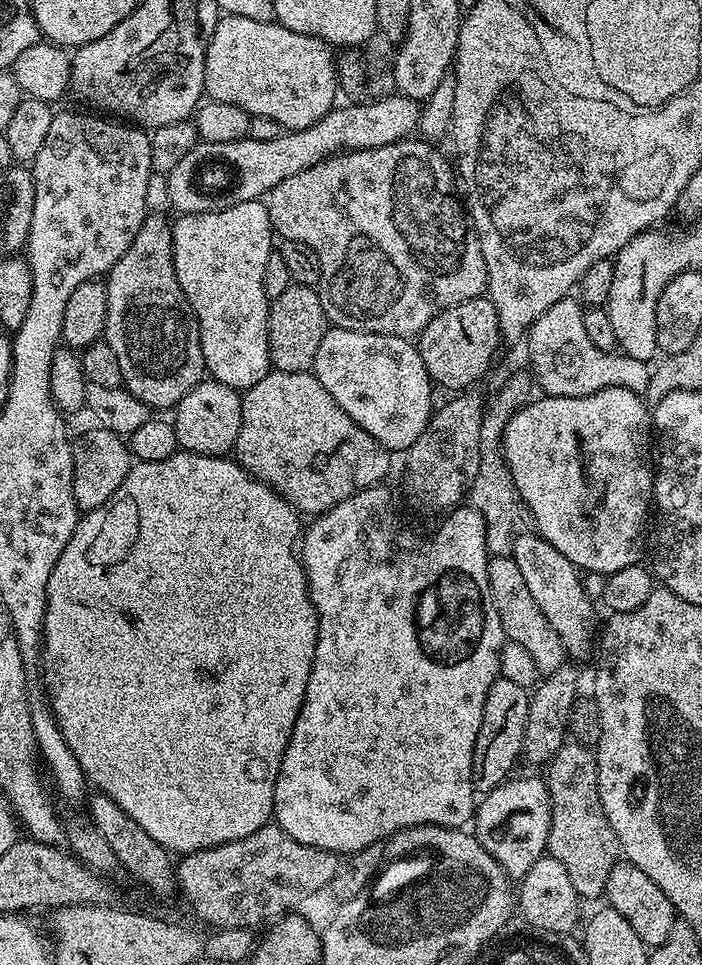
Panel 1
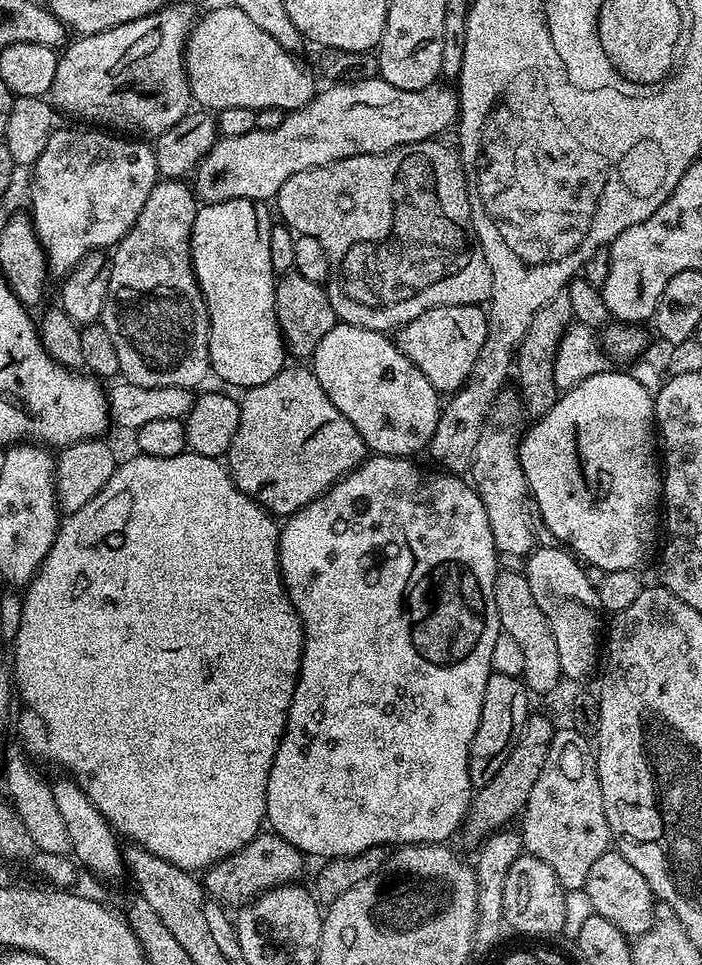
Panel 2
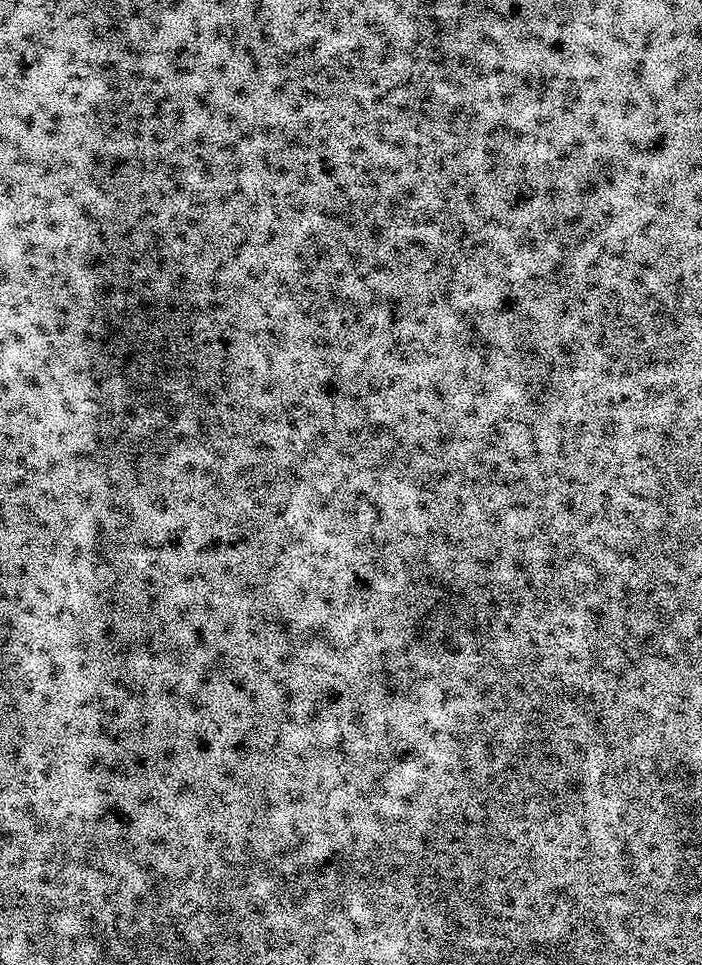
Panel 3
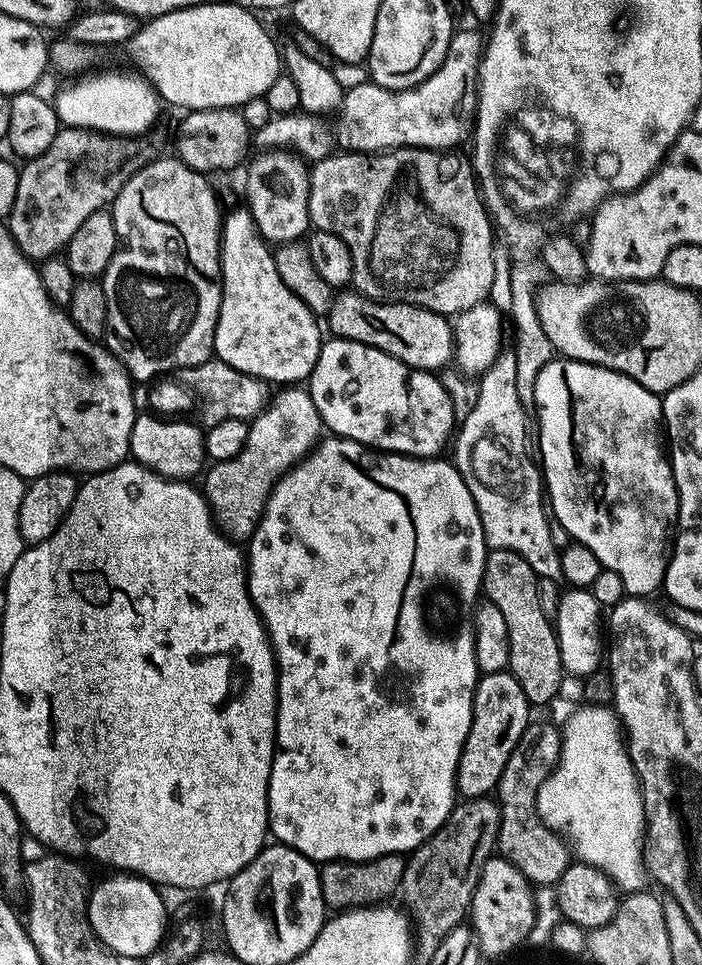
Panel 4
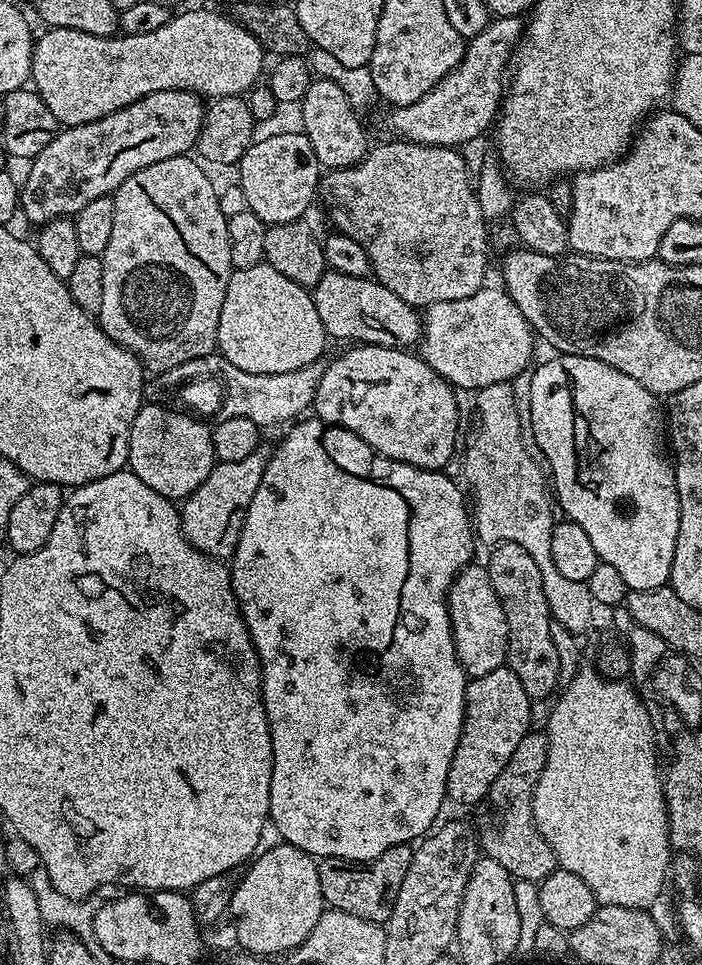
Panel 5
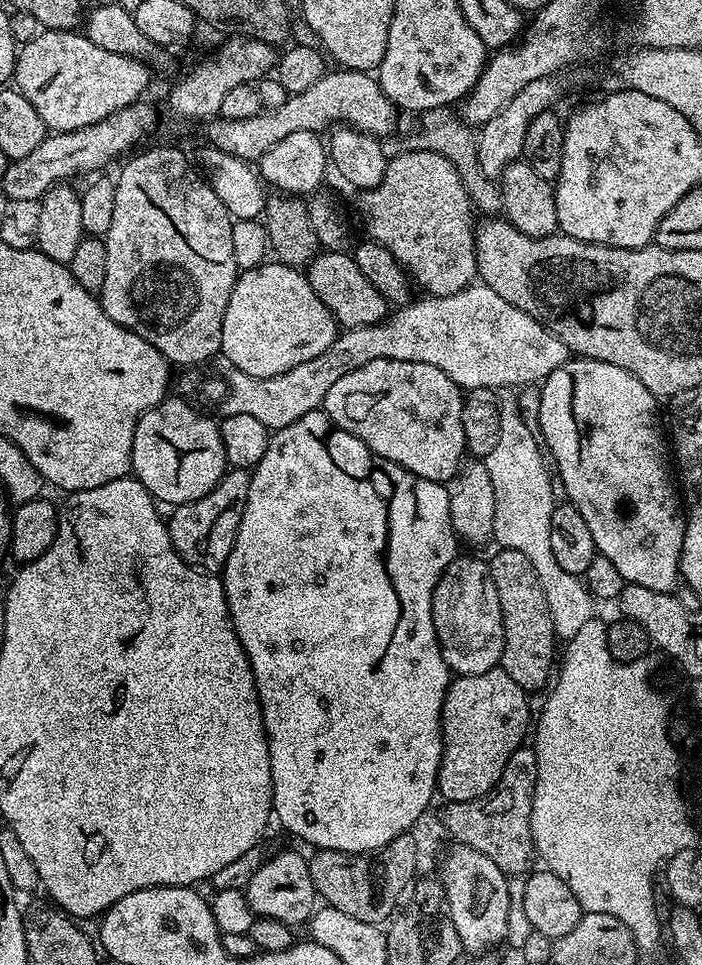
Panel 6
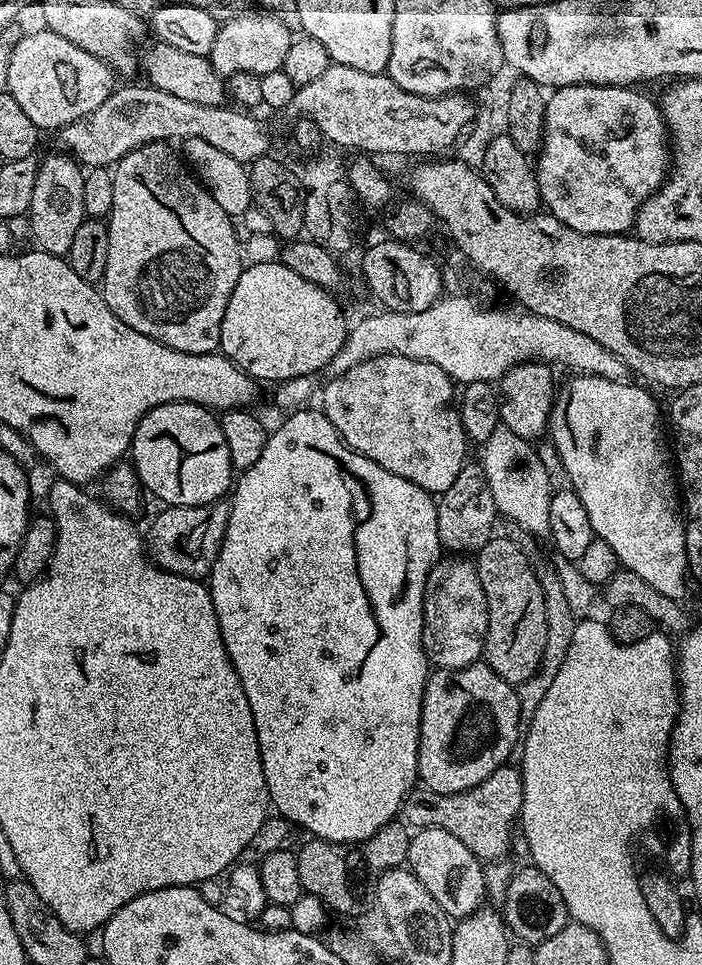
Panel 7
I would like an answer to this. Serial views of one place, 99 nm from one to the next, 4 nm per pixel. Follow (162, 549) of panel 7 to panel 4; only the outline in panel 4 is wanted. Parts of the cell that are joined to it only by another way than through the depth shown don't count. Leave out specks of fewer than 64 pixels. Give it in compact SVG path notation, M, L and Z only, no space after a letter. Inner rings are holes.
M288 386L277 392L280 393L269 399L268 407L249 423L246 446L234 458L215 461L202 476L202 491L212 519L233 542L251 540L280 477L303 460L322 436L320 415L311 394L300 386Z

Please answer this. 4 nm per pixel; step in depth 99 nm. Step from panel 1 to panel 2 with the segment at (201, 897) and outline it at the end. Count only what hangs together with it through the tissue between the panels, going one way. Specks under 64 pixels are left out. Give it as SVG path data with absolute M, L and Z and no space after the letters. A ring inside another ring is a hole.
M271 830L261 831L242 850L219 860L203 873L202 883L208 893L225 906L243 906L252 903L256 897L271 888L281 888L284 884L296 884L304 872L304 853L290 846L281 836Z

